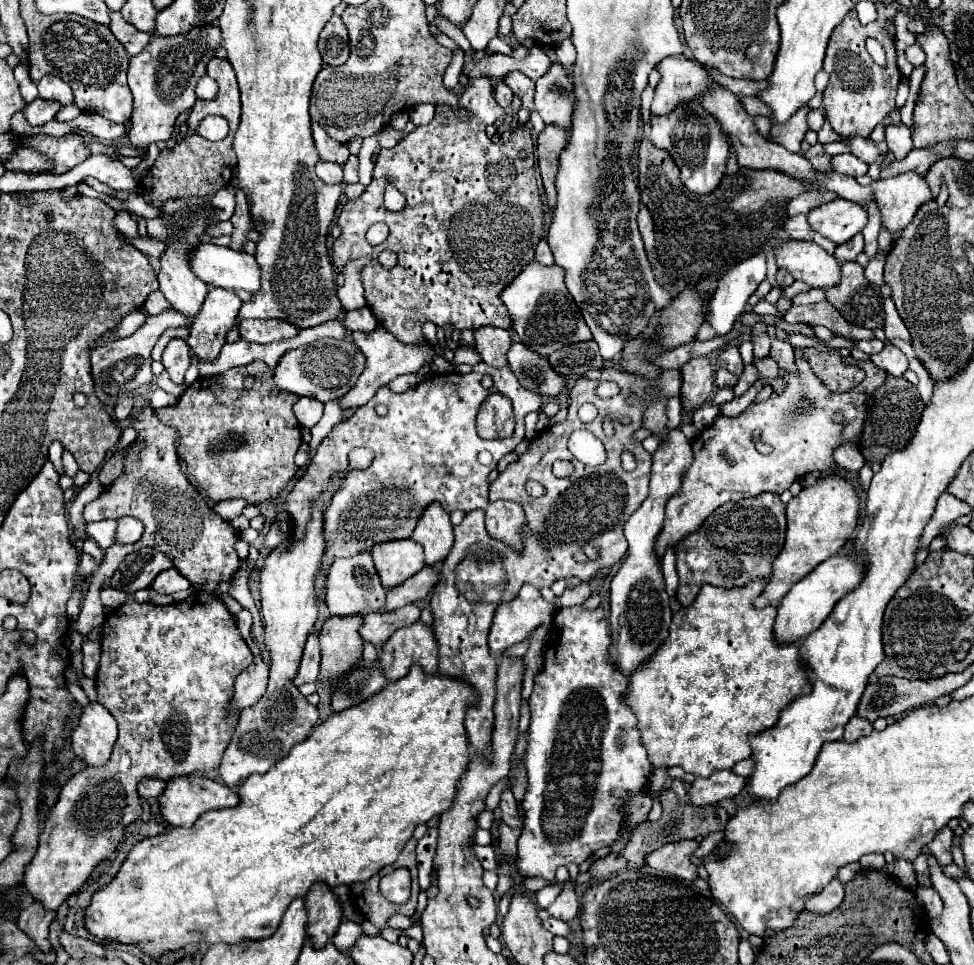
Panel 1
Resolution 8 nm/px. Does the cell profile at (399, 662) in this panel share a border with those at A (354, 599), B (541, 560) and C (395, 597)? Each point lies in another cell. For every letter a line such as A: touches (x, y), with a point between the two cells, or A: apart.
A: apart
B: touches (437, 646)
C: apart

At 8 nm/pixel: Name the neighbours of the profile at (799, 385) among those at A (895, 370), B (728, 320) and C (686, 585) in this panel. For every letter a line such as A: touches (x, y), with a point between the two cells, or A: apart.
A: touches (880, 368)
B: apart
C: touches (724, 504)

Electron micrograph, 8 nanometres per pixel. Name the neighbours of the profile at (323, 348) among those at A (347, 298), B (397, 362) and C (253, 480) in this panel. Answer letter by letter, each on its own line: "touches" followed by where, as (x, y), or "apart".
A: apart
B: touches (363, 367)
C: touches (279, 389)

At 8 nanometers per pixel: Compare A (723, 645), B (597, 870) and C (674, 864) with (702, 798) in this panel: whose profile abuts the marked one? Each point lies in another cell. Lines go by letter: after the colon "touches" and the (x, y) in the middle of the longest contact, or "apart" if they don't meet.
A: touches (713, 772)
B: touches (694, 804)
C: apart

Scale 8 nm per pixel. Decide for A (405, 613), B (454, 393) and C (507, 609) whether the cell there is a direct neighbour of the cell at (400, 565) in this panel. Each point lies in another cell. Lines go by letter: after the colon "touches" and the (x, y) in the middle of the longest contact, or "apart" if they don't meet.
A: apart
B: touches (389, 540)
C: apart

